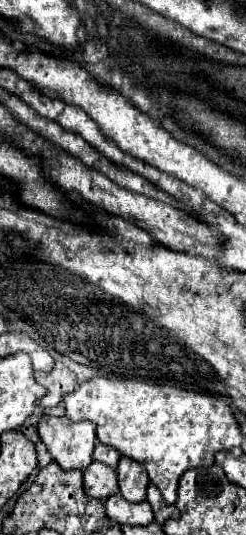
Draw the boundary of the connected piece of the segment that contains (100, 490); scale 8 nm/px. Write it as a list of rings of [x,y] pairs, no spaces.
[[[93,461],[87,469],[85,469],[85,477],[83,477],[83,487],[85,493],[89,497],[97,497],[101,501],[105,501],[107,497],[119,493],[119,485],[117,485],[117,473],[113,469],[107,469],[107,465],[101,465],[97,461]]]

